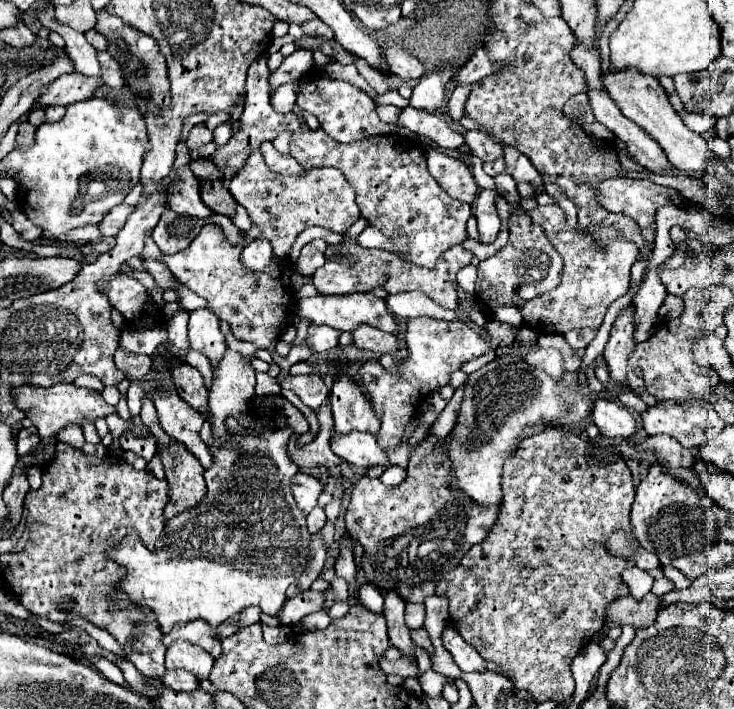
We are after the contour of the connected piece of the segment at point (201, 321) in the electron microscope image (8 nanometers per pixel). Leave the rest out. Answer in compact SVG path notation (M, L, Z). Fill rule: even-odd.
M196 309L190 313L188 323L190 349L206 355L210 365L216 367L226 351L226 341L218 325L218 317L206 309Z

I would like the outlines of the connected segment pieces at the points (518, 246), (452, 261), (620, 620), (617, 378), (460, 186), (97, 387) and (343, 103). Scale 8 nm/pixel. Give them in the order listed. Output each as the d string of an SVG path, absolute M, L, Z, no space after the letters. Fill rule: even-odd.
M522 207L512 209L510 217L510 237L508 243L492 257L484 259L478 265L478 279L476 279L476 297L482 305L482 313L490 319L492 309L498 305L512 305L520 307L526 301L550 291L560 283L562 271L562 257L554 251L554 245L546 239L542 227L534 225L528 217L528 211Z
M344 237L344 243L336 247L336 255L332 261L316 269L314 273L314 287L322 295L350 295L350 293L368 293L374 287L384 287L390 295L402 293L402 291L422 291L426 293L434 303L442 305L444 309L458 309L458 297L456 297L456 273L466 267L472 259L472 253L466 251L462 245L448 249L440 255L434 269L418 267L410 261L398 259L398 255L382 251L382 249L364 249L358 247L356 241ZM350 255L354 259L352 267L346 267L338 261L338 257Z
M654 593L646 595L642 601L634 599L632 595L614 599L604 613L606 615L604 625L594 635L594 643L600 643L608 635L610 627L614 627L614 625L620 625L620 627L630 625L634 629L650 627L654 623L654 619L658 617L658 611L660 611L660 599Z
M628 305L626 309L620 311L620 315L616 317L616 321L612 325L608 345L604 349L610 377L614 379L614 383L620 383L620 385L626 385L626 365L628 365L628 357L636 345L636 343L632 343L632 333L634 333L632 317L634 317L632 305Z
M426 149L426 161L428 161L430 175L442 185L442 189L452 199L472 205L472 201L478 195L478 185L464 161L442 155L432 149Z
M80 375L80 377L74 381L74 385L86 387L86 389L94 389L94 391L102 391L102 389L104 389L102 381L100 381L98 377L92 377L92 375Z
M322 76L318 79L302 79L300 83L300 93L296 105L304 111L310 111L312 115L318 117L320 127L326 129L328 135L332 135L340 143L352 143L370 135L386 135L386 133L396 133L398 125L386 125L378 119L376 105L368 93L362 89L356 89L354 85L346 81L334 81L329 77Z

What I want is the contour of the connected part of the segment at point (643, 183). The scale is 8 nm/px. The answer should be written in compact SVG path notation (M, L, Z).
M622 177L596 183L596 193L608 211L624 213L646 229L656 227L656 211L664 205L672 205L672 195L678 191L656 185L650 179Z

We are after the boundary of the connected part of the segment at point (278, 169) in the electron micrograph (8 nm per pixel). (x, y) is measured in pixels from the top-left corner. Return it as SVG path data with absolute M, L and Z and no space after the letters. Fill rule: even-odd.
M264 143L262 145L262 155L266 165L280 175L292 175L292 177L302 177L305 170L298 164L294 157L290 155L282 155L278 149L272 147L272 143Z

